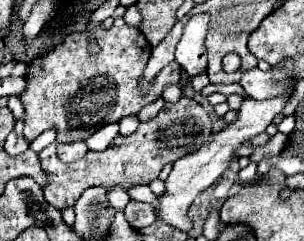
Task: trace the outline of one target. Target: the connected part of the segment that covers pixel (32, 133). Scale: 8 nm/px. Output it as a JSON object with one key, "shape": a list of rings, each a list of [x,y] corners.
{"shape":[[[116,18],[112,28],[102,36],[102,54],[90,56],[86,50],[86,32],[70,34],[62,44],[28,66],[26,90],[20,94],[24,104],[24,138],[32,142],[44,130],[58,130],[58,142],[86,140],[100,126],[118,122],[124,116],[138,114],[144,104],[162,96],[166,84],[180,80],[180,66],[168,64],[162,68],[150,90],[144,94],[138,86],[146,62],[150,58],[150,44],[138,28]]]}

